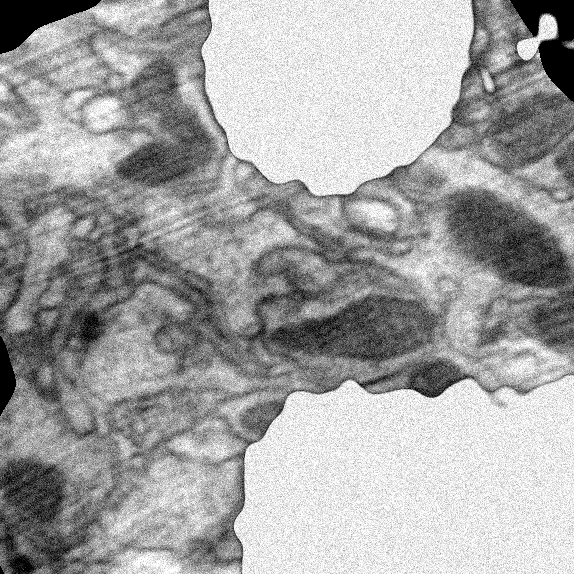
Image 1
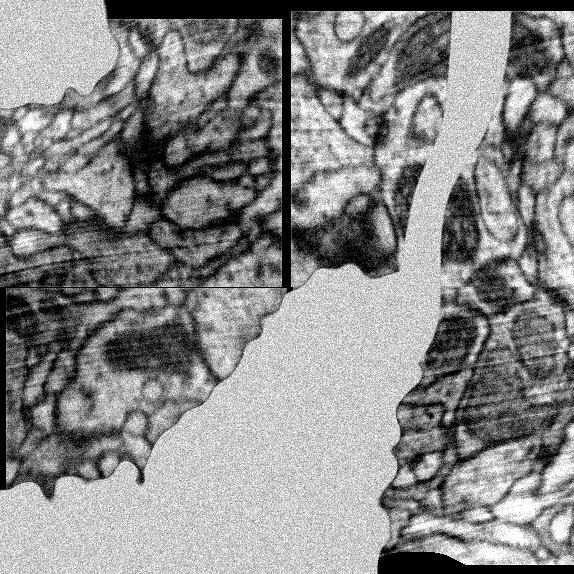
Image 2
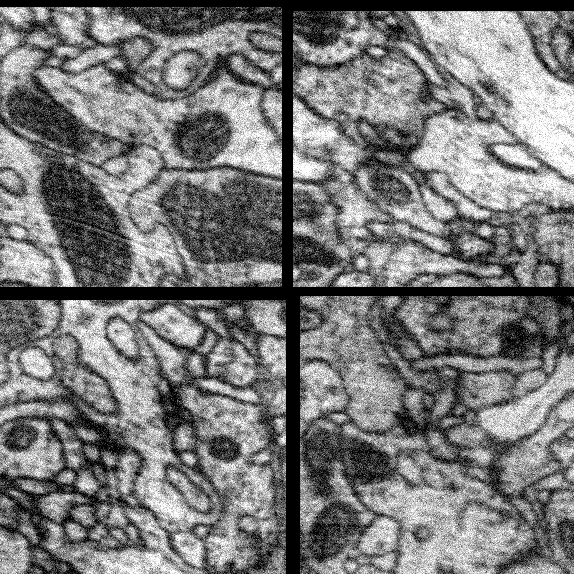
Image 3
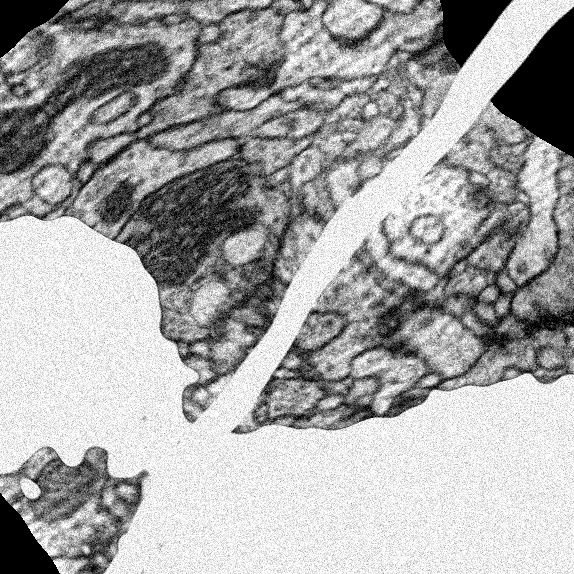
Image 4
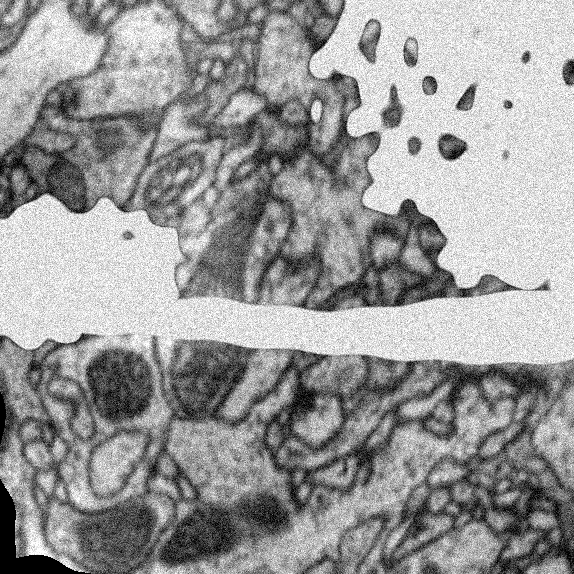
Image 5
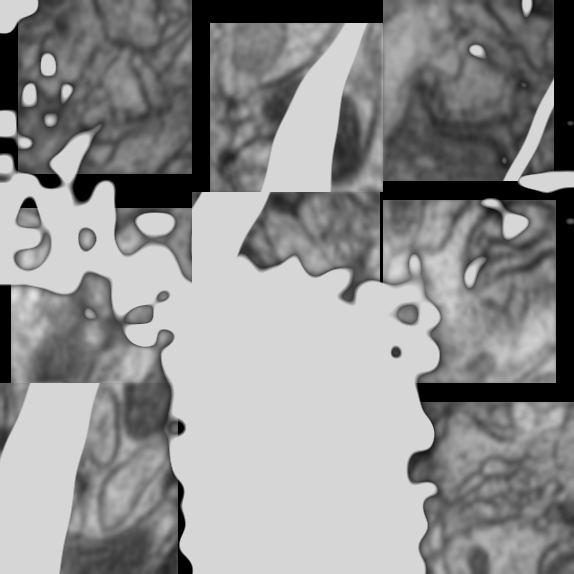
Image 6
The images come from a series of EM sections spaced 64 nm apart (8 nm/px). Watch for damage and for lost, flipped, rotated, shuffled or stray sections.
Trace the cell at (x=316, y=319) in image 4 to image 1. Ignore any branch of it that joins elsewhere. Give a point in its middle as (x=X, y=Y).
(x=312, y=273)

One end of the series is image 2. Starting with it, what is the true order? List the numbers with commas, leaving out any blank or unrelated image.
2, 6, 5, 1, 3, 4

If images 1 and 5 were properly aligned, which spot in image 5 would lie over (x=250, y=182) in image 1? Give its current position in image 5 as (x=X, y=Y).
(x=403, y=263)

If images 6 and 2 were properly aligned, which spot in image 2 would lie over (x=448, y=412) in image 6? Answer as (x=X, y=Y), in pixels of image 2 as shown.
(x=125, y=216)

